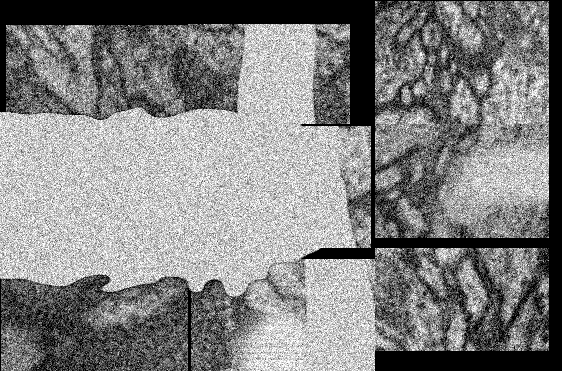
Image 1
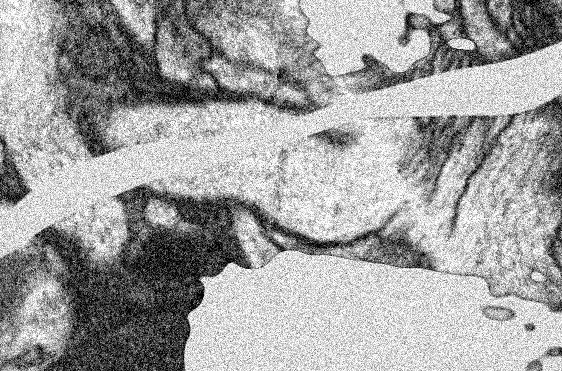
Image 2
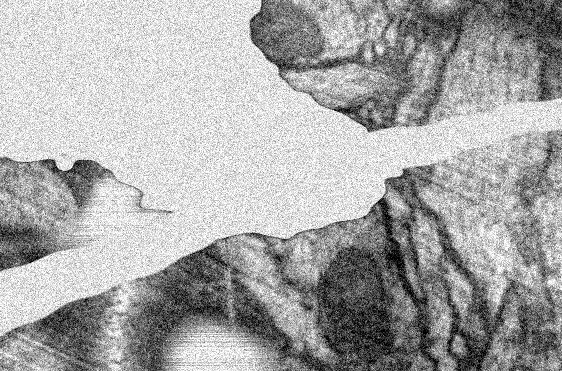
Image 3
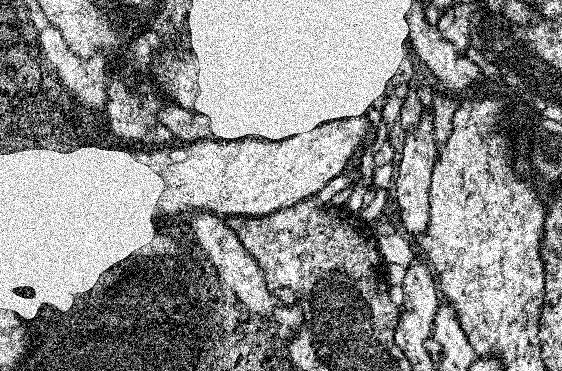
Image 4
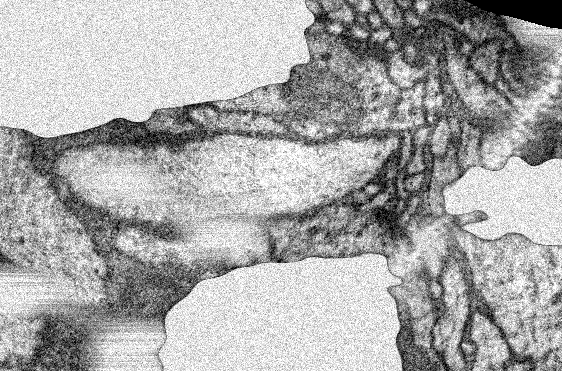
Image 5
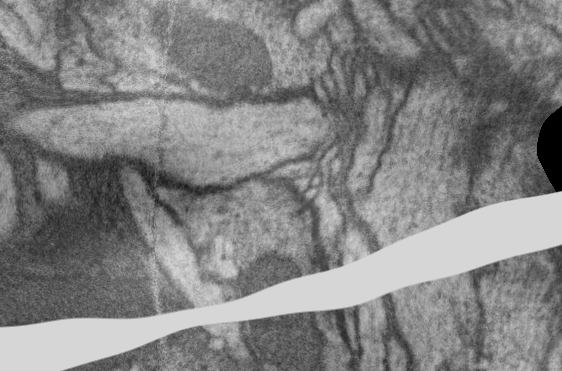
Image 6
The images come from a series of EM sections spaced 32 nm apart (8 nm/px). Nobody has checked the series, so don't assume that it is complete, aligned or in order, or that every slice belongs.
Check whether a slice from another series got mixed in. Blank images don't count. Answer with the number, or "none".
none

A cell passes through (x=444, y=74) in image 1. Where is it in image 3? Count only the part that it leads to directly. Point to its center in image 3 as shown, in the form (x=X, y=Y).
(x=410, y=45)

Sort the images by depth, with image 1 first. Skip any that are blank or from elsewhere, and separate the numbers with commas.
1, 3, 6, 2, 4, 5

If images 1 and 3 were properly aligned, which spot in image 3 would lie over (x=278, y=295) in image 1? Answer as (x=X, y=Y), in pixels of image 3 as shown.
(x=286, y=278)

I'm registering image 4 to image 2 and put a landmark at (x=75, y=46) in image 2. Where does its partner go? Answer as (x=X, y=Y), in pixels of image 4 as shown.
(x=12, y=113)

